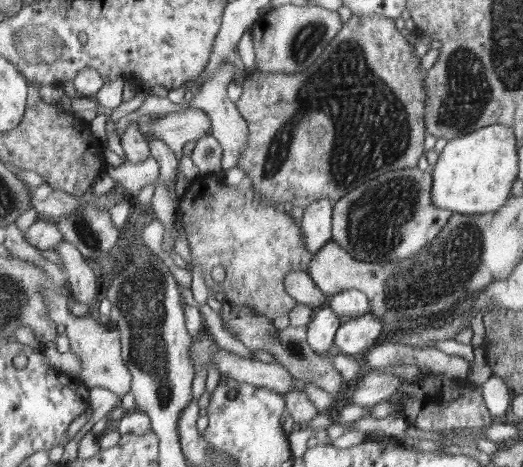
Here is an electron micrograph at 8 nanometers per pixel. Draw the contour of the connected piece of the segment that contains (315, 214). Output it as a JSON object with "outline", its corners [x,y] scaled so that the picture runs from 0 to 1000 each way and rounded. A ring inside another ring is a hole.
{"outline":[[[629,424],[595,433],[581,448],[574,493],[595,546],[602,546],[621,522],[635,516],[635,445]]]}

